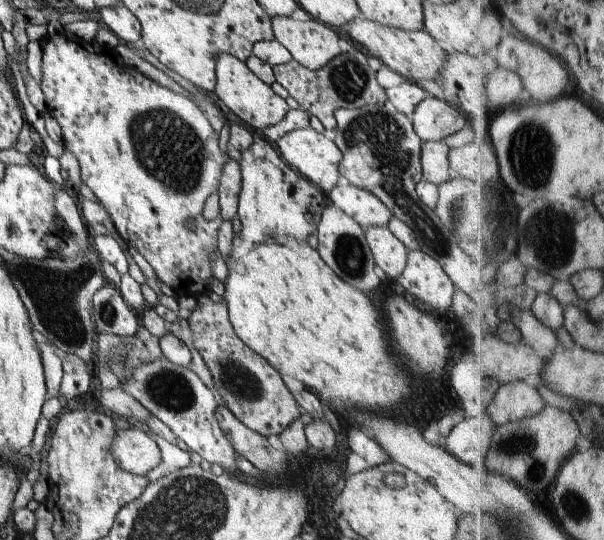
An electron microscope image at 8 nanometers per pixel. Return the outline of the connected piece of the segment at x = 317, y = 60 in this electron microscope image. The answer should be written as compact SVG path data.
M292 16L271 18L275 38L292 54L294 60L316 71L340 52L339 36L315 18L299 21Z

